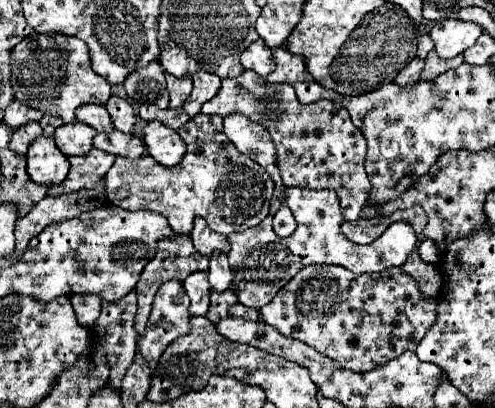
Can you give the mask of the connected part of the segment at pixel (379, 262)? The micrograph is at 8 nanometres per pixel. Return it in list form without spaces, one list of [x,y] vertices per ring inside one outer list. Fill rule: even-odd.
[[[284,187],[286,189],[286,205],[292,209],[294,219],[298,223],[296,231],[280,239],[272,229],[272,217],[280,207],[278,193],[270,199],[270,215],[256,225],[242,233],[236,233],[236,287],[234,293],[238,301],[246,307],[260,309],[274,299],[274,295],[306,265],[314,263],[328,263],[340,265],[350,269],[356,275],[384,271],[394,265],[402,265],[412,249],[416,247],[416,233],[404,221],[392,223],[384,235],[380,235],[370,245],[356,245],[346,239],[342,233],[342,211],[336,191],[332,189],[302,189],[302,187]]]

